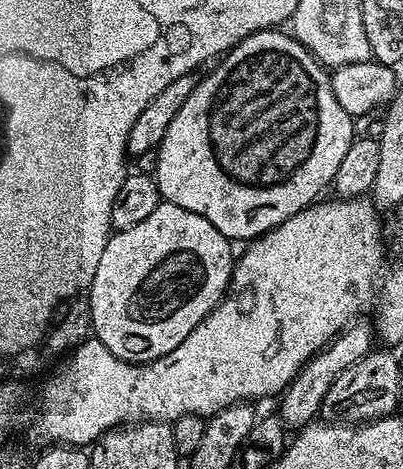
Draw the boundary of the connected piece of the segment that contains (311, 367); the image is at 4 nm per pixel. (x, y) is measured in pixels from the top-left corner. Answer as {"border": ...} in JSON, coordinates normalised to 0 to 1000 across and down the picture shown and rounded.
{"border":[[[886,680],[859,695],[809,742],[784,753],[772,770],[754,778],[742,800],[715,819],[712,829],[692,849],[692,855],[697,853],[695,874],[690,874],[695,896],[725,919],[742,919],[754,908],[777,904],[794,889],[794,872],[804,866],[809,834],[819,834],[829,808],[839,808],[839,800],[849,800],[849,791],[859,791],[859,783],[888,774],[888,765],[898,765],[923,751],[926,742],[928,701],[916,687],[911,693],[903,680]]]}

